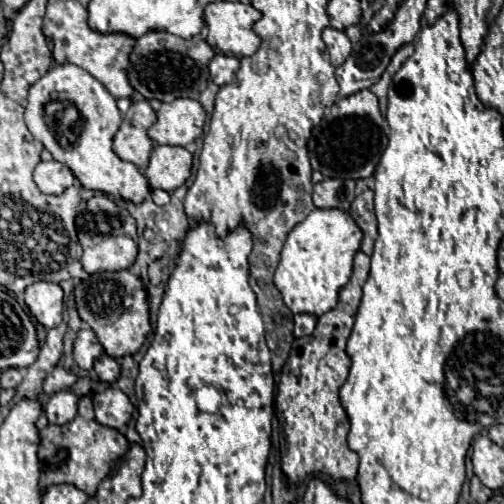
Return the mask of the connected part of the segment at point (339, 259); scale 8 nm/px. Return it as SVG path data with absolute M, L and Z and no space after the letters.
M314 209L290 233L274 273L274 285L292 313L324 315L338 303L338 291L352 275L352 259L360 249L362 231L354 219L340 209Z

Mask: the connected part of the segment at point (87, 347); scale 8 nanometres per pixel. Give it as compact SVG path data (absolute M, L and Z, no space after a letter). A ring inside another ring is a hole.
M80 329L74 339L74 361L82 369L92 369L92 363L102 353L102 345L92 329Z

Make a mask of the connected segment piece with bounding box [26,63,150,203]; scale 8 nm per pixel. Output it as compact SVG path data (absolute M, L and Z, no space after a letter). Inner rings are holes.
M56 63L30 87L26 125L52 157L70 167L82 187L140 203L150 193L148 179L136 169L136 165L122 161L112 151L112 137L120 123L122 113L116 107L116 99L100 81L92 79L92 75L72 63ZM60 135L68 139L68 145L60 143Z

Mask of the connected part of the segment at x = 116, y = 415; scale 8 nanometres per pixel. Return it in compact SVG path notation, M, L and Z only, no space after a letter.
M106 387L104 391L94 393L92 403L94 403L96 421L112 429L124 427L134 411L134 405L118 387Z

